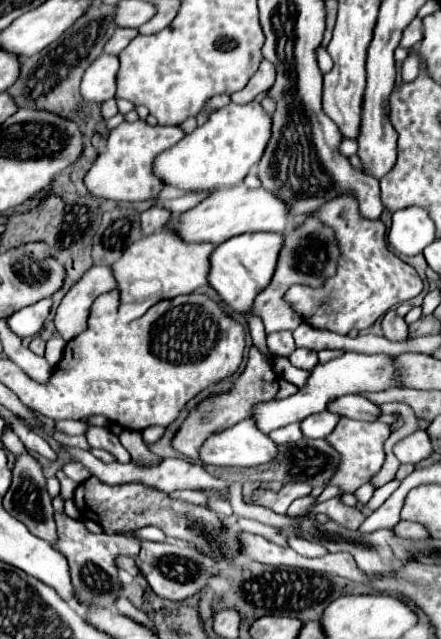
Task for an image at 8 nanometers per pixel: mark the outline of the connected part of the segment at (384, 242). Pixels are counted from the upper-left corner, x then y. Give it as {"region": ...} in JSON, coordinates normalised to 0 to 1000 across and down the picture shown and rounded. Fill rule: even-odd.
{"region":[[[794,302],[766,305],[748,311],[748,318],[735,318],[707,333],[671,336],[658,355],[662,358],[680,355],[698,340],[717,340],[730,352],[753,355],[766,374],[766,390],[771,390],[766,424],[757,433],[739,437],[730,449],[662,446],[644,459],[644,471],[703,512],[730,515],[730,518],[757,518],[771,524],[785,524],[794,515],[816,518],[839,512],[884,480],[907,477],[925,468],[939,468],[957,455],[961,443],[948,424],[884,393],[880,374],[875,374],[875,352],[866,346],[844,346],[821,340],[803,305]]]}

